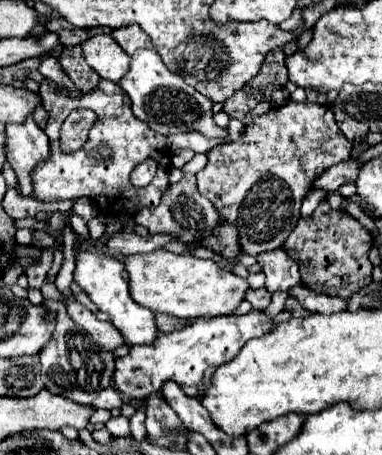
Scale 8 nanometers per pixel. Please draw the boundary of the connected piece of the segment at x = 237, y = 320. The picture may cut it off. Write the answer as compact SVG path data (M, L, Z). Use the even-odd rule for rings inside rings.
M252 310L244 316L214 316L214 318L198 318L184 326L184 330L176 330L170 334L160 334L152 346L130 346L130 352L122 358L116 358L114 370L114 384L118 392L126 394L128 398L142 400L148 394L162 388L166 380L174 380L180 386L198 386L202 374L208 368L218 368L224 362L230 362L240 348L250 338L264 336L274 324L288 320L292 314L288 310L280 312L274 320L268 318L260 310Z

